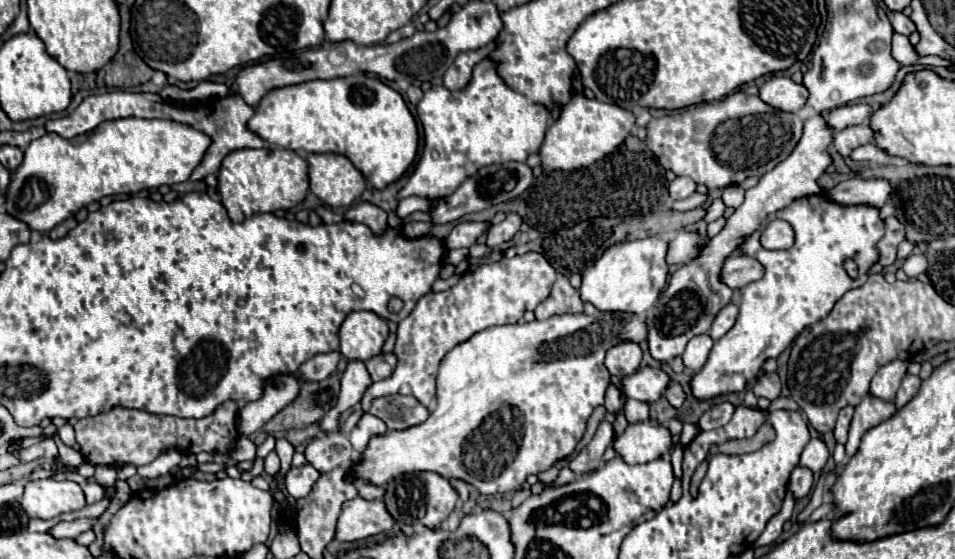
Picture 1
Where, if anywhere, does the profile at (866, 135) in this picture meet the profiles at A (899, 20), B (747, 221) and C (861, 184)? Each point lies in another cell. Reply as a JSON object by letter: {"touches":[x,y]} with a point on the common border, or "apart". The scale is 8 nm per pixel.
{"A":"apart","B":{"touches":[833,140]},"C":"apart"}

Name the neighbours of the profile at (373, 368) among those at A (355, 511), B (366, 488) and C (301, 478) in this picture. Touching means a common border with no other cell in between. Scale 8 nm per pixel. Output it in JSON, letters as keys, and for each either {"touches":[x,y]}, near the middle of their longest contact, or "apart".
{"A":"apart","B":"apart","C":"apart"}

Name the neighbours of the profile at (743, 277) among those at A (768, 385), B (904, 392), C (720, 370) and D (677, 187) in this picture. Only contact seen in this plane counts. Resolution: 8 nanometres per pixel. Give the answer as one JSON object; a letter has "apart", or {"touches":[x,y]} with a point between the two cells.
{"A":"apart","B":"apart","C":{"touches":[763,270]},"D":"apart"}

